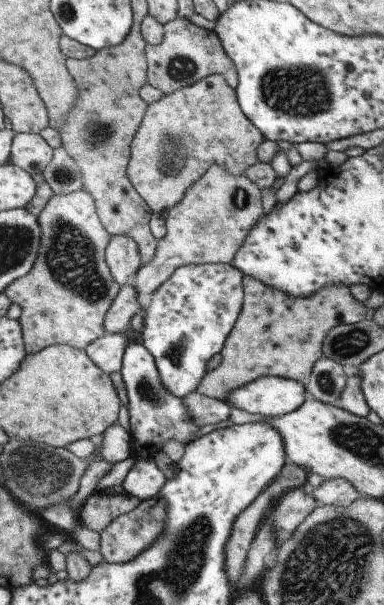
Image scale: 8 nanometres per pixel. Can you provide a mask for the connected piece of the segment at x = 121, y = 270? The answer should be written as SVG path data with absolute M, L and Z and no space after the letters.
M124 234L110 235L110 242L106 246L106 264L122 287L133 282L143 263L141 249L134 237Z

